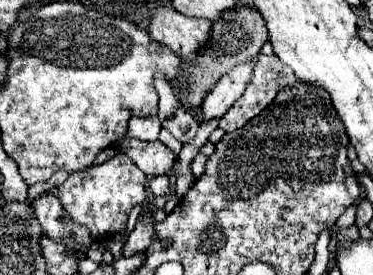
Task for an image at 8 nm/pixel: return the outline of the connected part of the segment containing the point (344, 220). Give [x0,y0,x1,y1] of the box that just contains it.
[331,202,357,236]

